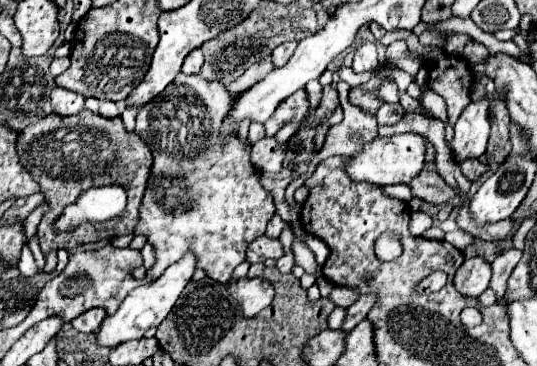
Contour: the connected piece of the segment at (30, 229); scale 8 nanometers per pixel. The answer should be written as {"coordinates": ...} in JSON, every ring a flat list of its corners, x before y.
{"coordinates":[[40,204,38,208,35,208,31,214,26,218,25,223,24,223,24,231,26,235,26,245,30,241,30,239,36,235,37,229,38,229,38,224,40,223,40,220,42,218,42,214,48,210,48,204]]}

